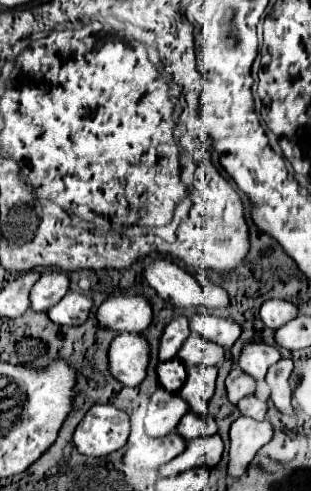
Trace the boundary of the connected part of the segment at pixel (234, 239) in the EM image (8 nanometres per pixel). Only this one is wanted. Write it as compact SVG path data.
M207 153L201 155L193 177L195 177L193 187L189 187L193 207L191 207L187 219L179 223L177 239L173 243L155 239L153 251L173 253L191 267L199 267L199 269L209 267L217 273L231 271L233 267L241 265L241 261L245 259L247 249L249 249L249 239L247 239L249 229L243 219L243 203L241 203L237 191L231 187L231 183L217 173L217 169L211 163L211 157Z

